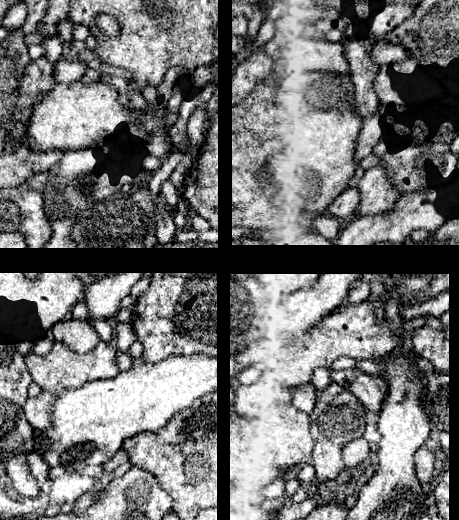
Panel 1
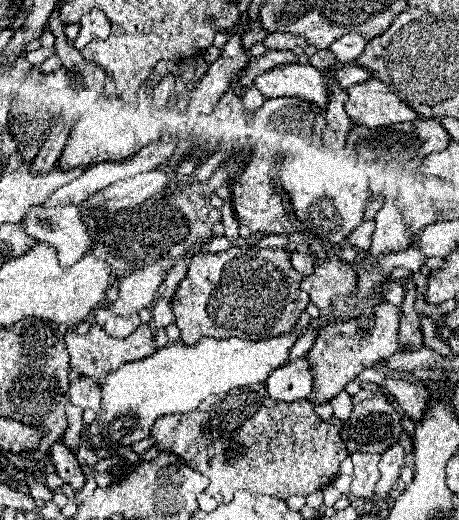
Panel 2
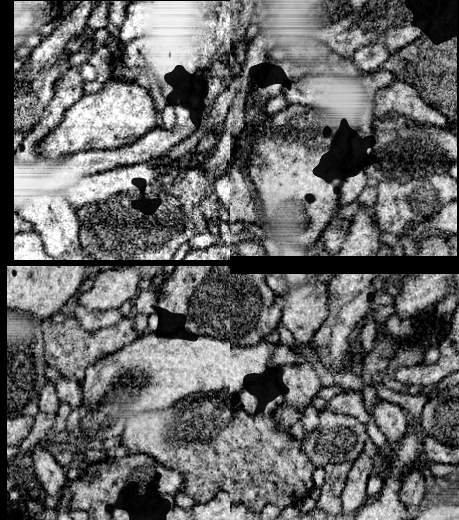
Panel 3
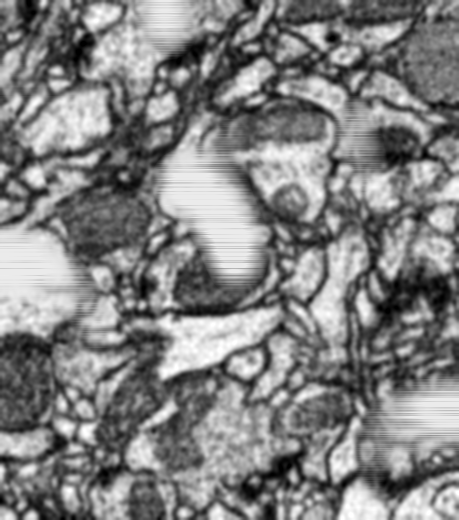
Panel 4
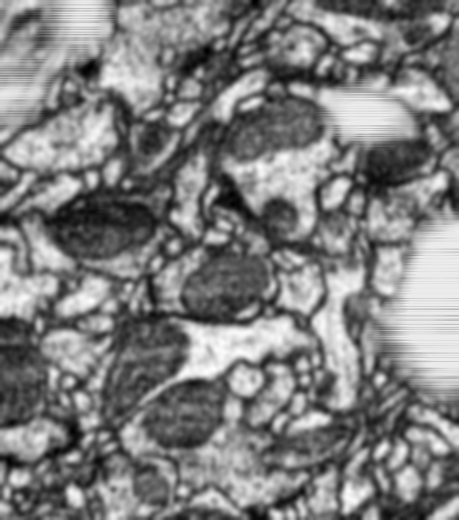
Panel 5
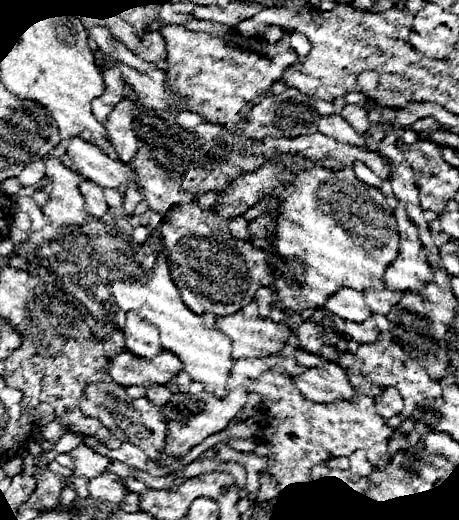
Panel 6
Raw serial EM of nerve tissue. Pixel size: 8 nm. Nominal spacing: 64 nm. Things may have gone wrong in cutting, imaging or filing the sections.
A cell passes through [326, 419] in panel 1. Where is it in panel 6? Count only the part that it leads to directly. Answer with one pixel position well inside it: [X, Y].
[137, 422]

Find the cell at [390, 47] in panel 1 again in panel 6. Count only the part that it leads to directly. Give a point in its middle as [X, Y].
[449, 258]

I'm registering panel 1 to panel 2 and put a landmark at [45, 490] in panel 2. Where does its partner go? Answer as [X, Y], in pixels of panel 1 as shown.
[8, 512]

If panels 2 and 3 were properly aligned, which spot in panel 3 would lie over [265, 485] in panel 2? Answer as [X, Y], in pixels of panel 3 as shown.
[242, 493]

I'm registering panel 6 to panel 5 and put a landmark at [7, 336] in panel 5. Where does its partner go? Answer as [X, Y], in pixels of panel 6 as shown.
[40, 121]

